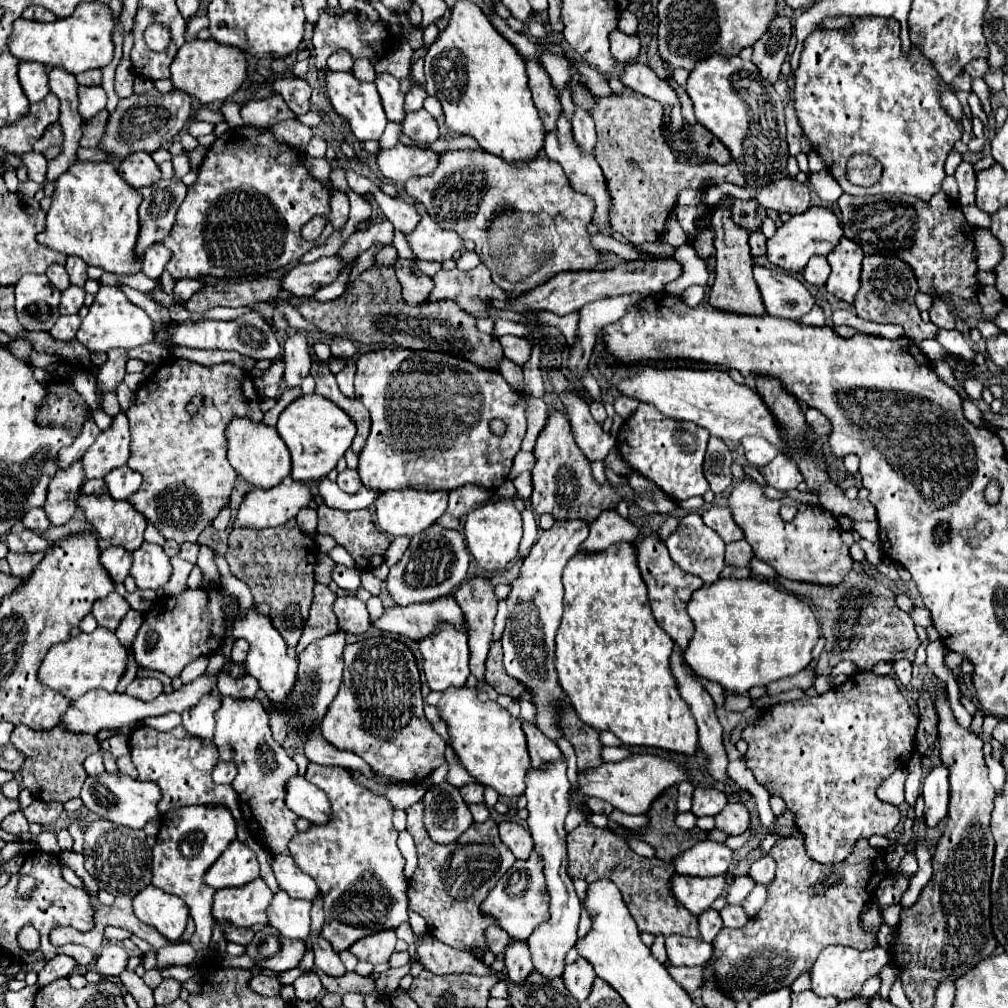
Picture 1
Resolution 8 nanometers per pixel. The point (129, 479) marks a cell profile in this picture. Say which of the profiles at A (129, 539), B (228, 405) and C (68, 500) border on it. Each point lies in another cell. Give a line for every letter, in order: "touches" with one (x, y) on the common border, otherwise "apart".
A: touches (115, 498)
B: touches (141, 482)
C: apart

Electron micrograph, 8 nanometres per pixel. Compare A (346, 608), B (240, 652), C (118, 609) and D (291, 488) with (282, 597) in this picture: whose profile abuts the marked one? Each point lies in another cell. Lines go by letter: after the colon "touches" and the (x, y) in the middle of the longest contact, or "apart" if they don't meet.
A: apart
B: apart
C: apart
D: touches (264, 528)

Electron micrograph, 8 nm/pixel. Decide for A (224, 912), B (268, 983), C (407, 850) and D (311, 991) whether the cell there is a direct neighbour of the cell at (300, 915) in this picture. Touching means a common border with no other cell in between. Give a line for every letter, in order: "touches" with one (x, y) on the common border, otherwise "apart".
A: touches (267, 909)
B: apart
C: apart
D: apart

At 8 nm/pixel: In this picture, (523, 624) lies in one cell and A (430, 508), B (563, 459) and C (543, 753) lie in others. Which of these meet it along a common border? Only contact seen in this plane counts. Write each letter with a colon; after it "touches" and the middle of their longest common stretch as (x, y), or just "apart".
A: apart
B: touches (573, 518)
C: touches (545, 734)

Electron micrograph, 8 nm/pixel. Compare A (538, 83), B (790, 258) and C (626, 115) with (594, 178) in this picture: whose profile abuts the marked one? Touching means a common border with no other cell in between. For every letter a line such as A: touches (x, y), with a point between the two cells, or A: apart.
A: touches (556, 125)
B: apart
C: touches (607, 187)

